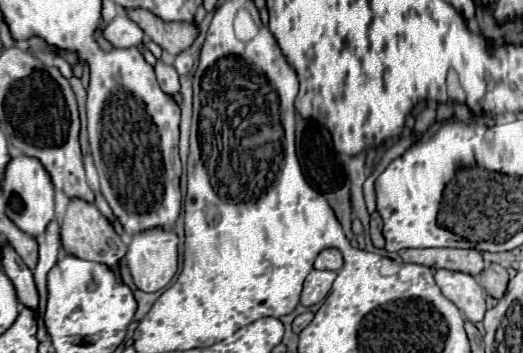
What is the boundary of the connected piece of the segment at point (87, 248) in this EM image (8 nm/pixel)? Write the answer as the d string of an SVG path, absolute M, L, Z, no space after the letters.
M80 198L70 200L68 210L64 214L64 220L62 220L62 226L60 226L60 238L62 238L62 246L68 254L82 258L82 260L106 264L112 270L118 268L120 260L126 254L126 244L120 240L120 236L116 234L112 224L100 214L100 210L94 204L80 200Z

